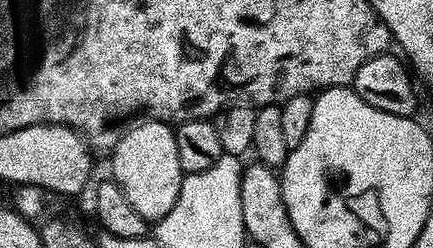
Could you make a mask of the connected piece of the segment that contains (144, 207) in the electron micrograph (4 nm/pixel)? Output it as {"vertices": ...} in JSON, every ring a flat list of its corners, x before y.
{"vertices":[[142,121,131,127,134,128,123,134,109,156,110,167,114,170,112,179,120,185,124,197,128,197,140,217,157,221,172,213,172,205,176,205,176,197,180,197,184,178,180,157,176,153,174,127,157,121]]}

